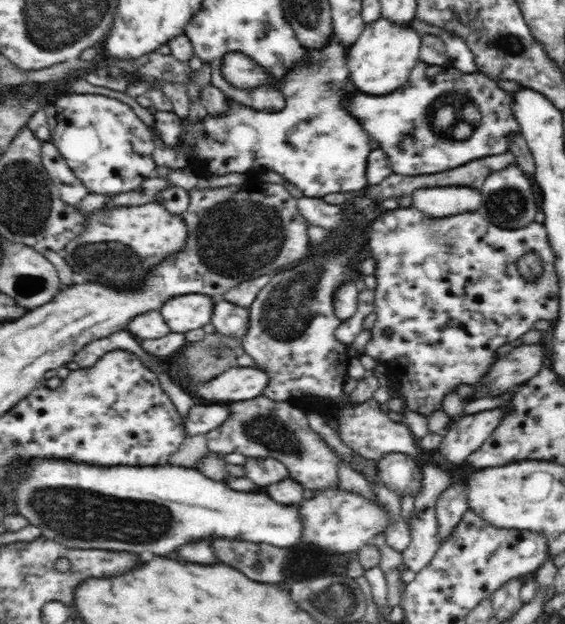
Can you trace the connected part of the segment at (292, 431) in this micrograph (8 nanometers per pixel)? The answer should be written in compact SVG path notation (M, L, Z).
M264 395L228 403L230 415L216 429L208 431L206 443L213 453L242 453L248 458L277 459L288 468L288 475L304 488L322 491L338 485L338 456L313 431L302 409L287 401L274 401Z

